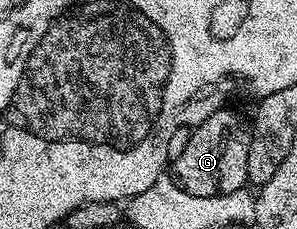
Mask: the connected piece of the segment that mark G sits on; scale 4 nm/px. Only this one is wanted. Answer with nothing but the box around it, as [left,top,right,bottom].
[172,109,251,197]

